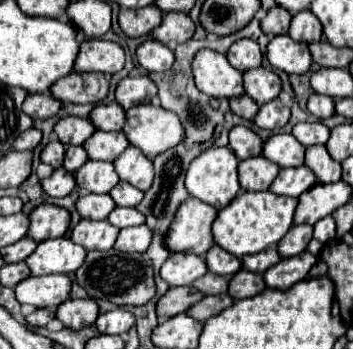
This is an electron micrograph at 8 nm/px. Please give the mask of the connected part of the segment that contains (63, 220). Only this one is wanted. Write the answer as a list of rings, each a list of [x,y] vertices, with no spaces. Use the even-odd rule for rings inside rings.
[[[39,204],[29,214],[29,236],[35,242],[59,238],[69,228],[69,212],[55,204]]]

